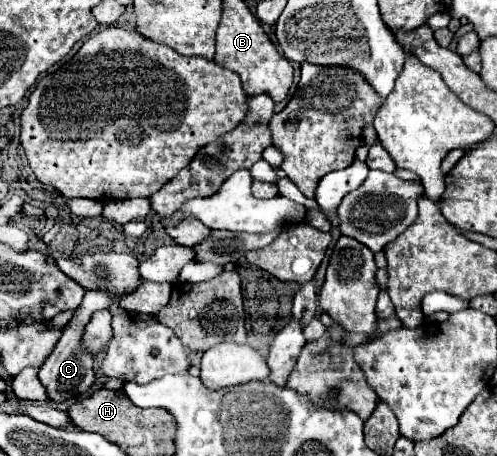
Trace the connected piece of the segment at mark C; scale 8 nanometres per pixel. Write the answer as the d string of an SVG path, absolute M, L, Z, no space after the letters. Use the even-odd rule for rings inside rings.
M85 291L85 297L83 297L83 305L79 305L73 313L73 317L69 319L69 323L63 327L61 331L61 337L55 345L55 349L51 351L51 355L45 359L45 363L41 365L39 369L39 379L41 383L45 385L47 389L47 395L49 399L53 401L67 401L75 395L81 395L85 393L93 381L95 381L95 369L93 369L93 357L83 351L81 347L81 333L85 329L85 325L89 323L91 315L99 309L107 309L111 307L111 303L117 301L117 295L111 295L107 291Z

